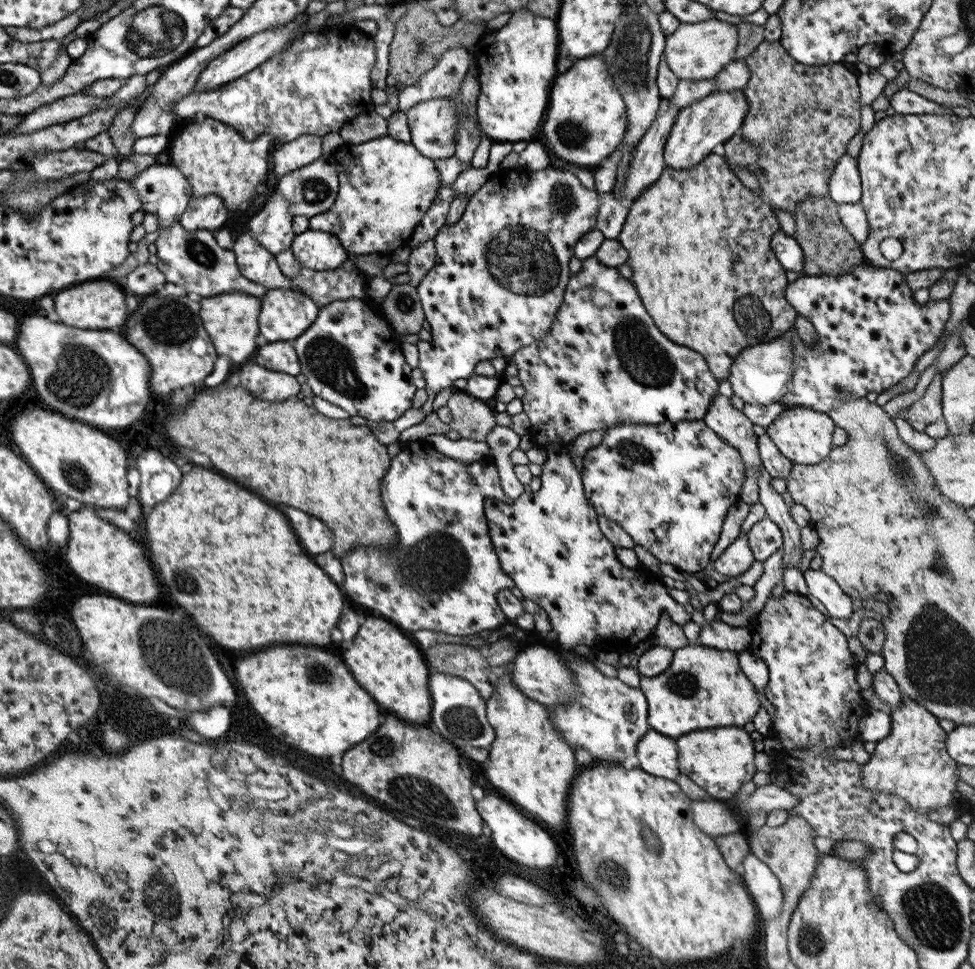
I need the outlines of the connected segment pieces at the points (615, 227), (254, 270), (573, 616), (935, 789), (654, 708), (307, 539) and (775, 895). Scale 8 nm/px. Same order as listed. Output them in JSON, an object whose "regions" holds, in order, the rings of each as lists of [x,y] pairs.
{"regions":[[[[610,192],[599,194],[599,209],[597,214],[598,229],[606,239],[617,239],[623,229],[629,207],[614,198]]],[[[252,233],[240,235],[237,239],[232,251],[244,278],[262,284],[267,290],[287,288],[300,292],[280,270],[275,256],[263,248]]],[[[554,443],[542,447],[544,447],[547,452],[547,458],[543,464],[542,474],[540,476],[540,490],[532,493],[532,495],[524,492],[524,494],[520,495],[511,504],[506,504],[496,498],[486,498],[486,500],[484,500],[484,515],[486,517],[486,523],[488,523],[488,532],[492,539],[495,553],[498,555],[502,570],[514,581],[514,585],[521,590],[525,598],[533,600],[536,604],[539,604],[540,607],[544,608],[551,622],[551,630],[554,630],[554,632],[558,634],[558,639],[556,640],[557,644],[569,650],[572,650],[572,648],[578,646],[578,644],[584,644],[584,646],[587,645],[590,648],[596,648],[604,653],[612,652],[621,654],[622,652],[634,650],[641,640],[650,636],[654,628],[658,626],[658,622],[662,620],[662,617],[670,618],[672,622],[680,627],[684,627],[688,622],[691,622],[691,616],[689,616],[688,611],[685,610],[685,606],[672,599],[671,584],[667,580],[661,577],[658,578],[656,574],[646,568],[628,568],[616,559],[616,553],[614,553],[615,547],[604,537],[602,531],[600,531],[596,510],[594,510],[594,507],[585,497],[581,472],[576,469],[573,460],[570,458],[570,448]]],[[[903,697],[902,703],[891,712],[891,721],[890,735],[876,743],[870,760],[861,766],[861,786],[873,792],[895,794],[920,814],[954,802],[958,762],[946,750],[948,733],[940,728],[939,719],[925,706]]],[[[686,645],[674,650],[670,667],[652,678],[640,675],[639,689],[648,703],[650,729],[677,739],[714,726],[744,726],[760,710],[758,693],[740,668],[739,654],[704,645]]],[[[286,508],[286,516],[294,528],[294,534],[302,540],[300,544],[312,552],[312,554],[322,554],[331,550],[334,535],[332,529],[319,518],[308,516],[302,510]]],[[[752,853],[742,861],[743,878],[747,891],[751,894],[758,913],[764,920],[772,920],[781,915],[783,891],[781,882],[772,869]]]]}

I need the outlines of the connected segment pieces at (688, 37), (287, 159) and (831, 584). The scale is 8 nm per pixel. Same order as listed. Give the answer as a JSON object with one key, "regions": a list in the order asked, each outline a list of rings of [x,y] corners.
{"regions":[[[[719,19],[695,23],[680,23],[680,26],[666,37],[664,58],[670,70],[680,81],[704,81],[715,76],[735,60],[738,44],[737,25]]],[[[306,134],[302,137],[296,138],[292,142],[282,144],[278,150],[273,153],[273,170],[278,176],[282,178],[284,174],[290,174],[302,166],[308,166],[320,156],[321,141],[323,138],[316,138],[312,134]]],[[[808,569],[803,572],[809,594],[819,600],[819,606],[829,615],[838,619],[848,619],[854,613],[852,600],[838,583],[822,570]]]]}

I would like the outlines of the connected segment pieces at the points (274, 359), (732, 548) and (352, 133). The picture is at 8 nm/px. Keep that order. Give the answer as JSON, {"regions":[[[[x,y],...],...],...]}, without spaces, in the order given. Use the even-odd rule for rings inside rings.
{"regions":[[[[292,341],[267,343],[256,351],[254,362],[274,370],[298,376],[301,373],[301,364],[293,347]]],[[[738,535],[738,538],[729,544],[720,556],[713,562],[713,568],[720,574],[737,577],[746,572],[755,558],[749,545],[747,535]]],[[[372,111],[362,114],[352,120],[350,124],[344,125],[339,133],[346,144],[363,144],[388,136],[388,124],[387,120]]]]}

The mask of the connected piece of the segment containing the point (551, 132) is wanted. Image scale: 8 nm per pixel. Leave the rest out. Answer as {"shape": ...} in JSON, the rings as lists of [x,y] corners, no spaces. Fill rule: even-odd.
{"shape":[[[603,54],[592,55],[577,59],[566,72],[557,75],[540,133],[560,159],[595,169],[622,145],[628,127],[626,118],[626,103],[608,72]]]}

